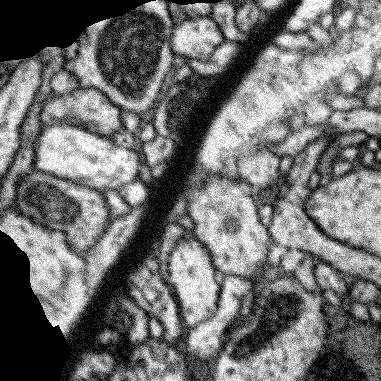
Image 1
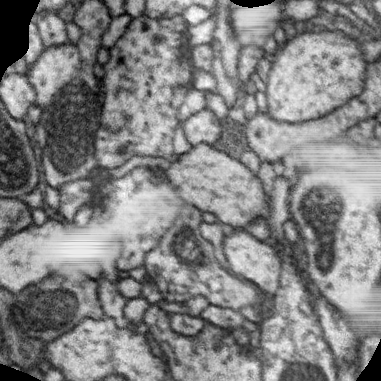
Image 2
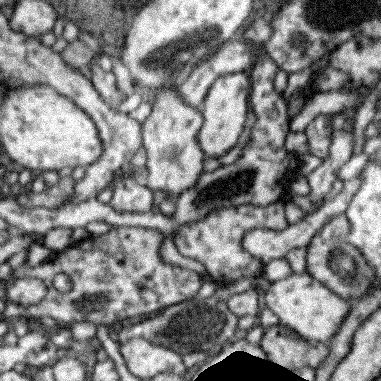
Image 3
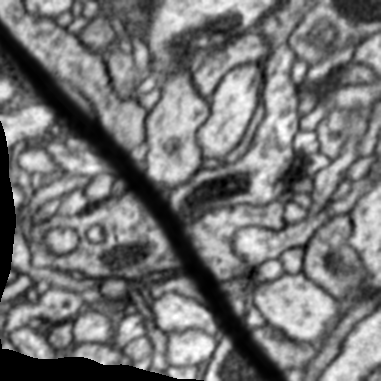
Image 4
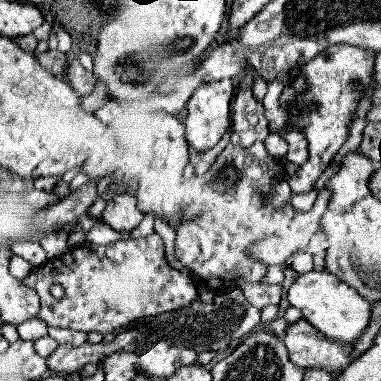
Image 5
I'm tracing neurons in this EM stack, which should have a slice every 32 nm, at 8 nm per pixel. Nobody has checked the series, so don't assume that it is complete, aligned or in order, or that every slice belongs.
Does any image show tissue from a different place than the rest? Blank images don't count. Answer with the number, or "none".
none

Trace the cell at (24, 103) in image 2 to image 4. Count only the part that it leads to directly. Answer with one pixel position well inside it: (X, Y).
(183, 349)

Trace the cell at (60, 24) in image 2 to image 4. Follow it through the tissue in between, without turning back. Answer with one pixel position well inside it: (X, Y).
(133, 328)

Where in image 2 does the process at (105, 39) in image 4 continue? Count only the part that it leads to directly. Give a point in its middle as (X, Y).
(360, 133)

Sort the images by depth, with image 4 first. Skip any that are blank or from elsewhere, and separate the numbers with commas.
4, 3, 1, 5, 2

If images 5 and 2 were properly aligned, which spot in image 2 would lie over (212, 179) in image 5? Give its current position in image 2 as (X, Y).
(192, 236)

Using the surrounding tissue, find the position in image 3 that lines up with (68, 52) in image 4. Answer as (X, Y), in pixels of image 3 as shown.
(56, 70)

